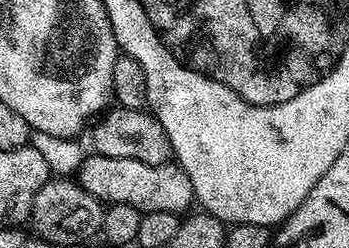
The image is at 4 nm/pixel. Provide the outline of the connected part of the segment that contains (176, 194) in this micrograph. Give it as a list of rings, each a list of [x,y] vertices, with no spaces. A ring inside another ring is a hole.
[[[91,153],[80,164],[77,181],[100,203],[133,205],[133,209],[143,212],[144,215],[173,213],[182,216],[190,212],[196,202],[189,173],[185,173],[185,169],[175,161],[161,165],[145,165],[145,161],[133,161],[129,157],[105,157]]]

